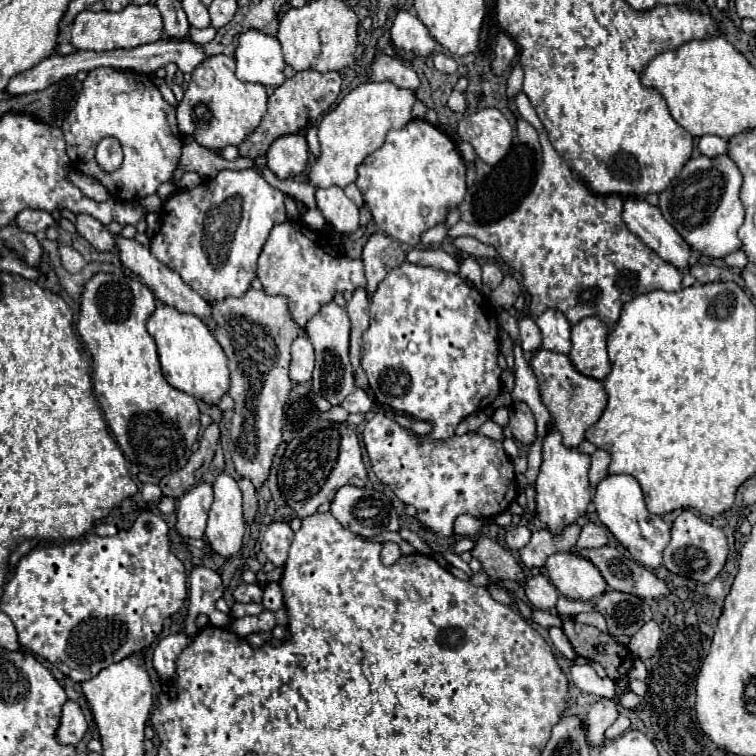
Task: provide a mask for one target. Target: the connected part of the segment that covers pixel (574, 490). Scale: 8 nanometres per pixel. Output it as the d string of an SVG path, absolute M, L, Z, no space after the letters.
M553 422L547 424L547 434L543 438L543 462L537 478L537 512L539 520L549 526L551 532L561 532L565 526L575 522L579 516L585 514L589 502L591 502L591 486L589 486L589 466L591 458L589 454L579 452L577 448L567 448L561 442L561 434L555 428Z

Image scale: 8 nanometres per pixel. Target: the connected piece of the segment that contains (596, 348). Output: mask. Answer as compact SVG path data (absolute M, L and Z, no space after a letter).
M587 316L571 328L573 348L569 358L581 374L603 380L611 372L611 364L605 352L607 334L607 324L603 324L597 316Z

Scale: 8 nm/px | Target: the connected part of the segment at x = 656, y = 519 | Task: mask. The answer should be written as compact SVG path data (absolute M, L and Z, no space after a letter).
M609 474L603 478L593 496L595 512L609 532L631 552L631 556L647 568L657 568L663 560L663 550L671 540L671 530L661 516L651 514L645 506L645 496L635 476L631 474Z

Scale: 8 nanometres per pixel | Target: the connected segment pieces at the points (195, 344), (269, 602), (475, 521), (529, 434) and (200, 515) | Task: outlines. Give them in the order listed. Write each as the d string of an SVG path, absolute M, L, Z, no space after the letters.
M159 304L147 322L147 330L157 342L165 380L189 396L195 396L207 404L219 404L229 390L229 368L227 356L209 328L199 318L193 318L193 314L181 314L171 306Z
M271 582L265 587L262 604L264 608L273 612L284 606L283 593L279 583Z
M463 514L453 524L453 534L459 534L459 536L477 536L481 528L483 528L483 522L479 518Z
M513 402L509 412L509 428L515 440L521 444L533 444L537 438L537 426L529 406L525 402Z
M203 482L191 488L181 498L177 508L177 522L175 522L175 532L179 534L181 540L203 538L211 502L213 502L211 484L203 484Z

